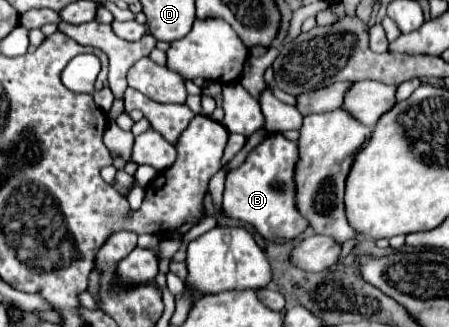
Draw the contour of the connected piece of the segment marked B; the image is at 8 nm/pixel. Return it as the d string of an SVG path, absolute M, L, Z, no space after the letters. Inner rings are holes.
M282 133L268 135L260 145L256 145L248 153L240 167L228 173L224 189L226 217L252 225L264 239L276 245L294 241L310 225L308 219L302 217L296 209L296 185L294 185L296 163L298 143L288 141Z

